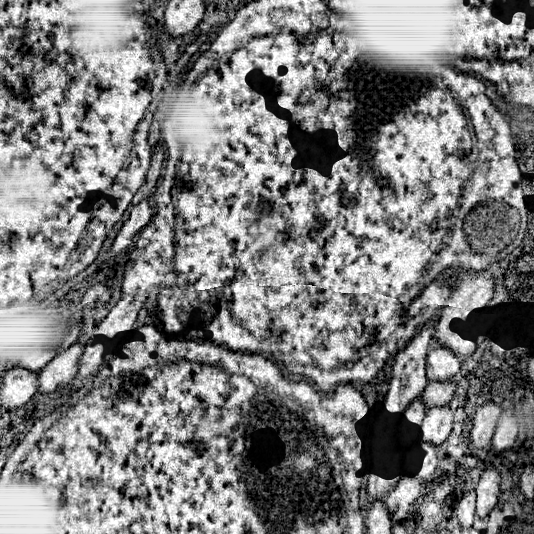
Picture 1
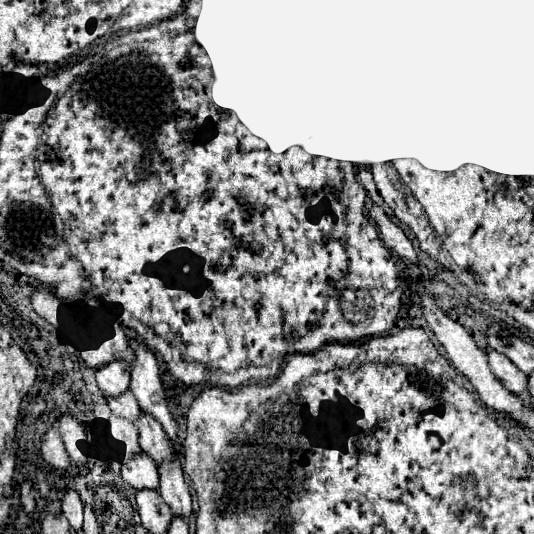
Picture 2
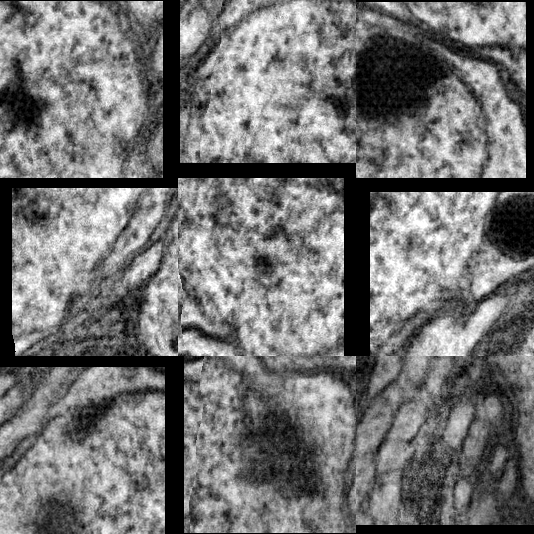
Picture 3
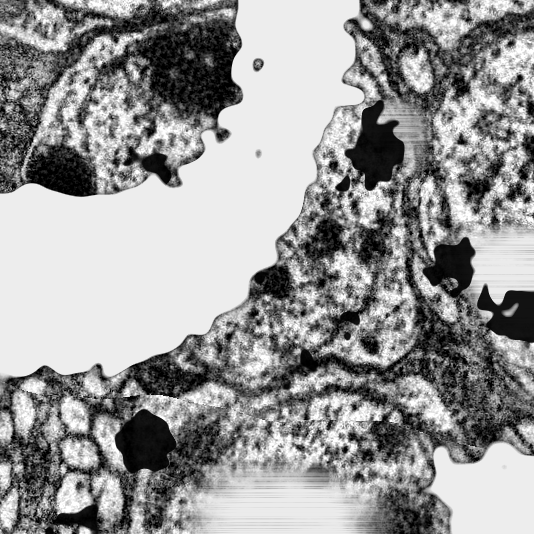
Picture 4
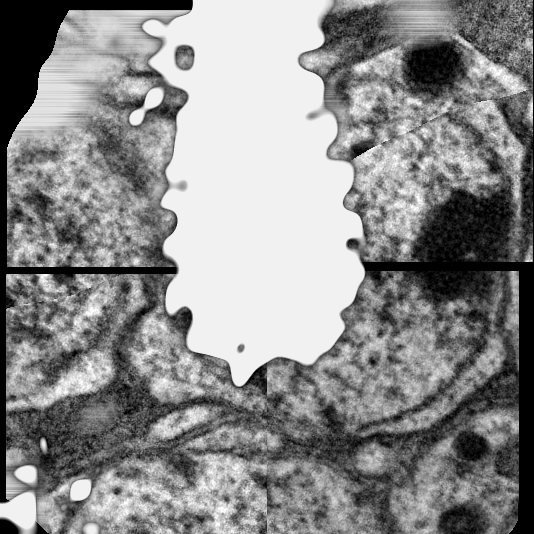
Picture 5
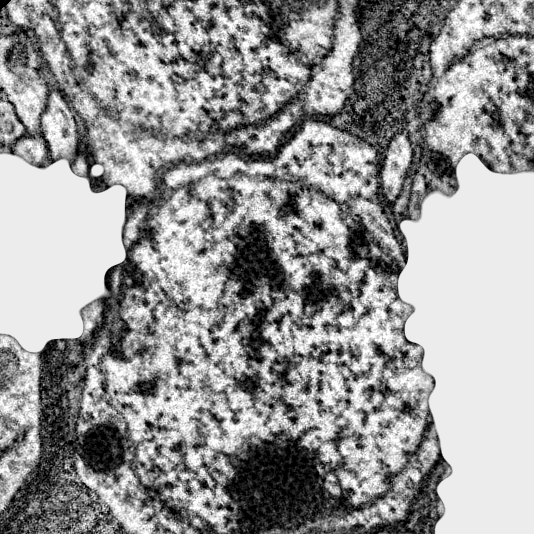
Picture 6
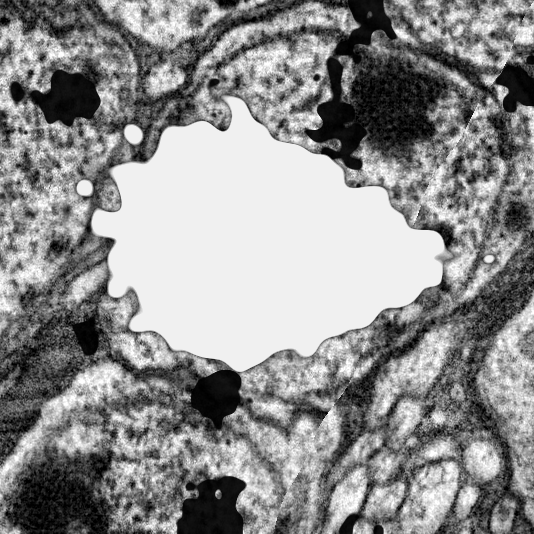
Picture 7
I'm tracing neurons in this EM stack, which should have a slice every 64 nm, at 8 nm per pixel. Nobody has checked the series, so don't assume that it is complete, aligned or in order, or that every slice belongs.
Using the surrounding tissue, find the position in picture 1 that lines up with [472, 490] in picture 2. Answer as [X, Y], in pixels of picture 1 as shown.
[83, 494]

